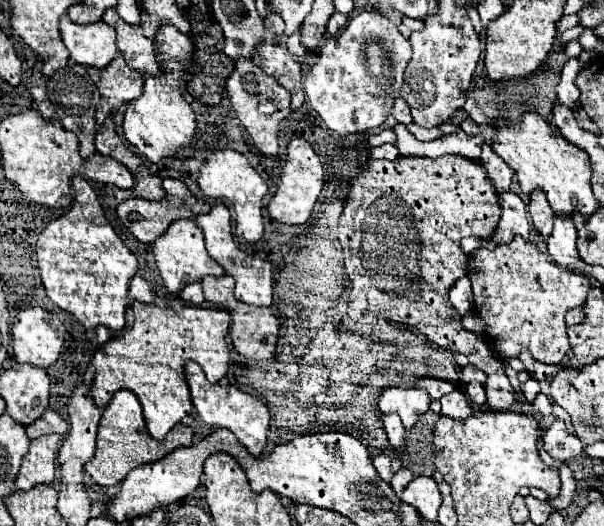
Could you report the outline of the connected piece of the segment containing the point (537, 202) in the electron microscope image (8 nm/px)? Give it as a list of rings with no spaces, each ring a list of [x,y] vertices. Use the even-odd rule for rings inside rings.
[[[535,193],[531,197],[529,213],[531,213],[533,227],[547,239],[551,235],[551,229],[553,229],[555,213],[553,213],[553,209],[549,209],[549,203],[545,201],[545,197],[541,197],[541,193]]]

